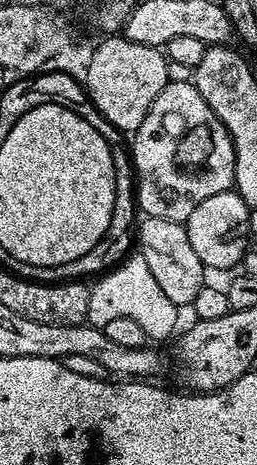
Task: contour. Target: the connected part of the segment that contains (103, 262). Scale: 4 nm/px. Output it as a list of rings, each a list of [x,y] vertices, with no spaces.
[[[83,101],[82,104],[77,104],[76,110],[78,115],[84,117],[88,121],[88,125],[92,125],[92,129],[96,129],[96,133],[100,133],[100,137],[104,137],[104,141],[108,141],[110,146],[114,162],[114,184],[116,185],[114,204],[112,205],[112,221],[104,233],[104,237],[100,237],[100,241],[96,245],[92,245],[92,249],[88,249],[88,253],[84,253],[86,259],[76,257],[76,261],[68,261],[70,267],[56,265],[58,271],[46,271],[46,283],[86,281],[91,278],[89,275],[94,275],[93,277],[105,275],[107,271],[117,267],[127,255],[131,254],[132,240],[136,235],[136,218],[134,219],[134,211],[136,215],[136,172],[131,152],[128,150],[127,140],[126,143],[122,140],[125,139],[123,132],[119,131],[117,127],[113,127],[95,109],[93,103]]]

